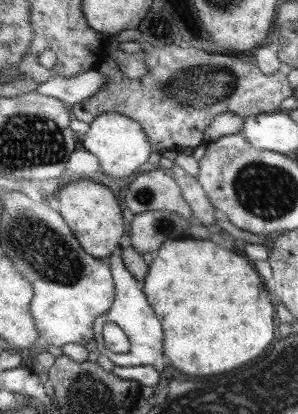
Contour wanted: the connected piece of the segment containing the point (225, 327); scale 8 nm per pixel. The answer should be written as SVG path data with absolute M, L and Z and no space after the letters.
M216 238L167 239L154 253L144 285L163 329L167 329L167 357L171 357L173 367L187 375L211 375L241 367L259 357L275 337L275 307L261 277L247 259L219 247Z

